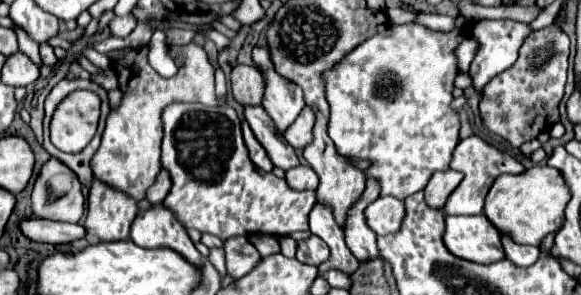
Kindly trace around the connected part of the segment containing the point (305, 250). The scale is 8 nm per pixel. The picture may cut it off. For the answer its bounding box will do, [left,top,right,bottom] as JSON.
[297,236,329,266]

